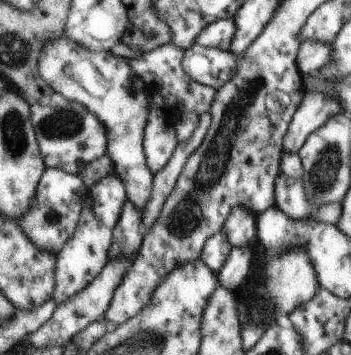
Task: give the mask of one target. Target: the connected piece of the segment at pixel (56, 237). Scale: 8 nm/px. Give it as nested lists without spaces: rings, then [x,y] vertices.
[[[48,167],[40,179],[39,190],[36,191],[35,202],[29,208],[29,213],[18,221],[20,228],[39,248],[49,248],[51,252],[58,253],[77,228],[88,189],[79,175]]]

